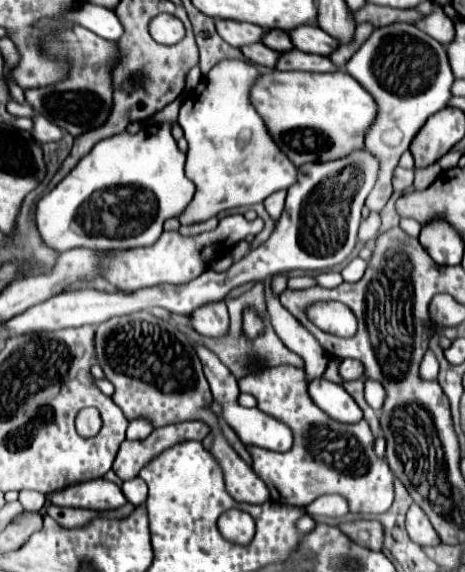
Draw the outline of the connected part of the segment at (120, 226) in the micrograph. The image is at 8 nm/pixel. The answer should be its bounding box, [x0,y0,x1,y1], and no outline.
[36,121,194,251]

